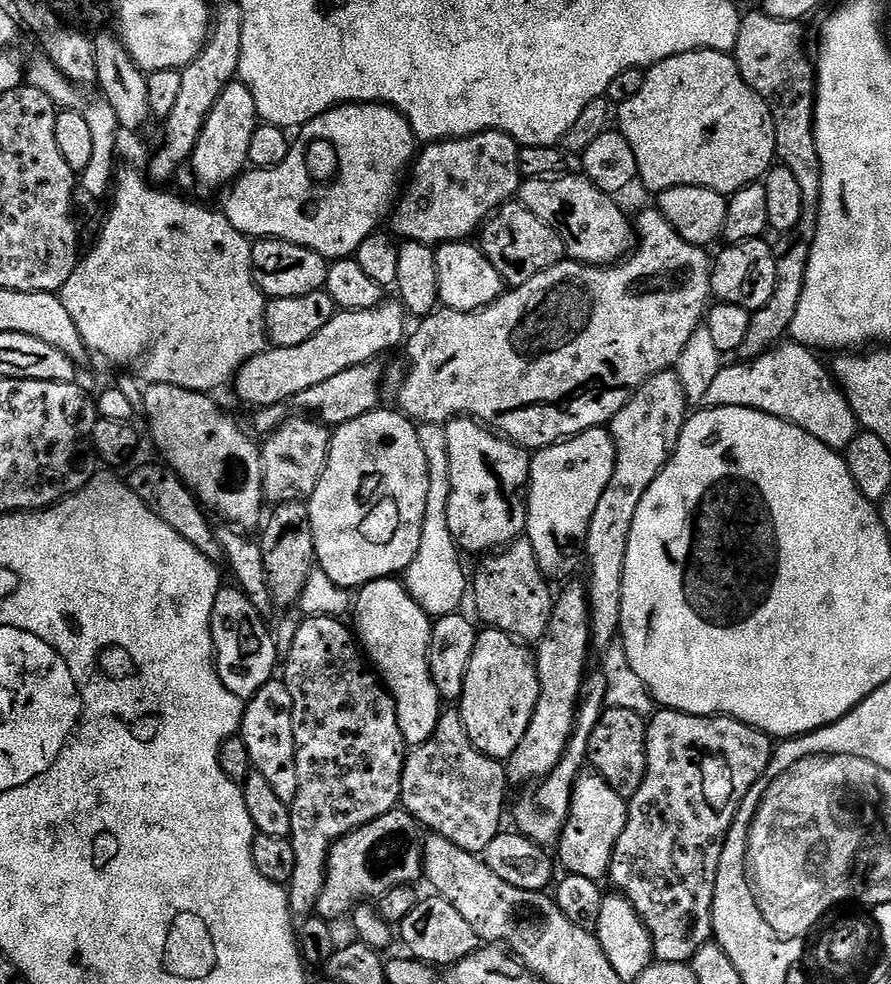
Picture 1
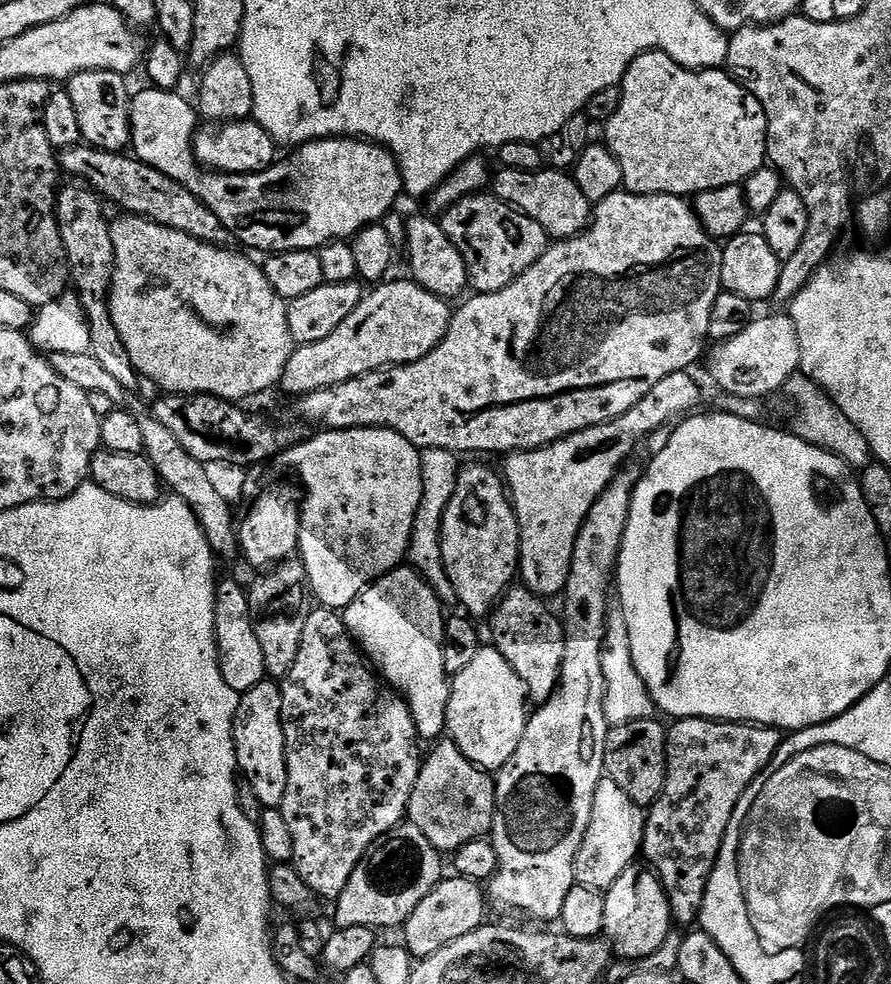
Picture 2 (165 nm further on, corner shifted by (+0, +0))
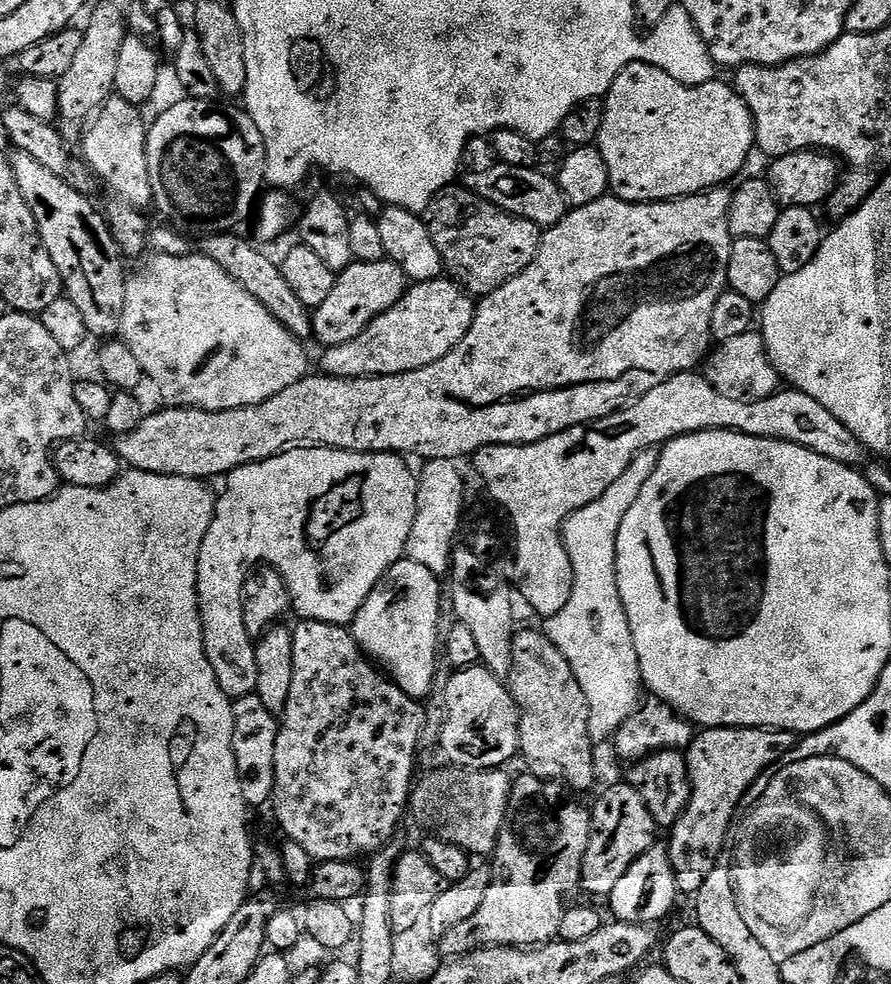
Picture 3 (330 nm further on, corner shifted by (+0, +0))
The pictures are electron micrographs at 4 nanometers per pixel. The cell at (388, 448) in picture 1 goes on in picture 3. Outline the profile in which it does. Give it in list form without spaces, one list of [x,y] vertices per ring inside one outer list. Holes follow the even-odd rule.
[[[293,446],[277,456],[247,464],[228,473],[223,481],[225,492],[216,496],[214,518],[210,522],[210,530],[206,530],[206,538],[202,542],[202,550],[198,558],[198,574],[196,575],[196,597],[200,607],[200,621],[204,631],[204,649],[206,658],[210,658],[210,666],[214,666],[214,674],[222,686],[222,690],[229,698],[251,696],[254,692],[254,680],[251,675],[236,676],[236,664],[228,660],[228,647],[232,640],[232,616],[239,617],[244,611],[244,603],[240,600],[242,586],[246,578],[257,566],[267,566],[278,570],[288,587],[288,599],[293,613],[297,612],[300,620],[317,620],[327,624],[341,626],[351,625],[356,619],[358,610],[366,602],[366,598],[374,590],[374,586],[386,575],[389,568],[393,568],[405,555],[404,547],[410,538],[410,526],[414,526],[416,513],[416,490],[418,476],[415,471],[408,469],[409,461],[403,455],[394,452],[343,452],[337,448],[323,446]]]

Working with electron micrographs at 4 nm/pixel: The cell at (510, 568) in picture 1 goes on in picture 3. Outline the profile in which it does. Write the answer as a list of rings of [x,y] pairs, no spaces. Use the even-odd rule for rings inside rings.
[[[528,628],[525,632],[517,631],[512,638],[512,669],[506,681],[508,692],[514,698],[516,709],[520,711],[520,751],[528,763],[527,771],[542,780],[559,780],[567,784],[573,793],[588,792],[596,784],[596,752],[590,734],[590,710],[586,702],[586,694],[582,694],[582,686],[578,686],[578,678],[574,678],[574,670],[570,670],[570,662],[550,642],[547,631]]]

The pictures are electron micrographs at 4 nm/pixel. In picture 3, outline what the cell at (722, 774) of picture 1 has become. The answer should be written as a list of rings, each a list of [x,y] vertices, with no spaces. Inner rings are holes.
[[[704,728],[693,735],[692,743],[686,749],[692,797],[688,799],[686,810],[672,825],[672,837],[666,840],[676,887],[681,893],[700,891],[702,882],[706,882],[710,870],[721,859],[724,839],[727,836],[729,839],[737,812],[757,783],[756,779],[775,760],[783,761],[797,742],[797,733],[775,728]]]

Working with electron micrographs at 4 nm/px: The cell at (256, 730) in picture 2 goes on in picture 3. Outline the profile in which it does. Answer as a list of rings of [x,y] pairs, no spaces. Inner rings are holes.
[[[254,694],[239,697],[233,703],[234,718],[234,758],[238,766],[238,778],[242,786],[242,798],[245,805],[253,809],[260,808],[272,799],[274,782],[274,750],[278,742],[280,726],[278,717],[270,714],[266,706],[262,706],[262,698]]]

